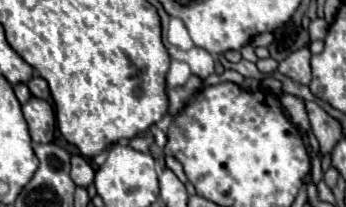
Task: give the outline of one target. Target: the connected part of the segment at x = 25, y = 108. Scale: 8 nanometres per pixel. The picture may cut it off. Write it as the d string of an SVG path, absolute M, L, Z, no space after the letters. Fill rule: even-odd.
M32 97L26 105L22 105L22 113L34 143L50 143L54 139L56 119L52 107L46 101Z

